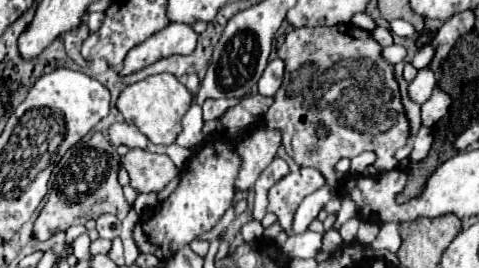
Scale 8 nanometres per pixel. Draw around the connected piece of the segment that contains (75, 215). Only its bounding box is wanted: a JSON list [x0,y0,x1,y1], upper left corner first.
[33,132,129,240]

